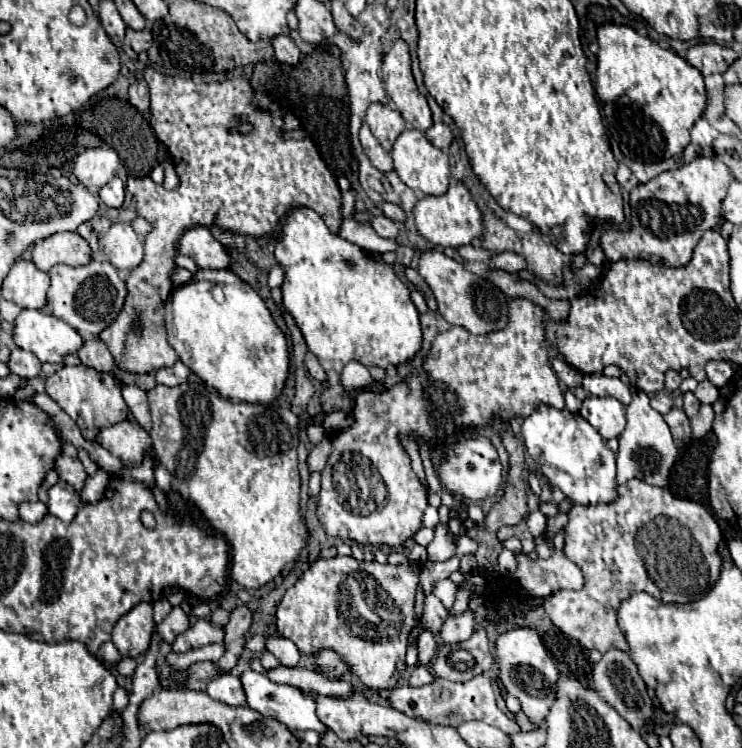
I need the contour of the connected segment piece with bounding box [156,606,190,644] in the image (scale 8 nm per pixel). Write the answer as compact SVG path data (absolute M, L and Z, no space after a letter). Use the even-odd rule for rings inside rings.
M174 606L172 612L170 612L170 616L166 616L164 622L160 622L160 624L156 626L156 632L158 632L158 636L160 636L164 642L172 644L174 638L176 638L178 634L186 632L188 628L190 628L188 616L182 612L180 606Z

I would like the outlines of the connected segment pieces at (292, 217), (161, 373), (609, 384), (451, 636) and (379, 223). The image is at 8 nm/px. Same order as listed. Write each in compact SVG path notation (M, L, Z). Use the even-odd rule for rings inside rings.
M294 208L284 218L274 256L276 264L284 270L284 282L280 286L282 304L296 320L308 350L318 358L326 372L334 370L340 374L350 360L356 360L366 368L378 366L382 370L388 368L388 362L392 366L400 366L414 360L422 346L420 314L410 300L408 286L394 274L390 264L332 234L324 220L310 208Z
M178 360L174 366L170 368L160 368L156 372L156 378L158 378L158 384L166 384L166 386L180 386L186 382L190 370Z
M590 374L590 376L584 376L584 382L582 382L582 388L586 392L590 392L592 396L612 396L616 400L620 400L624 406L630 404L632 400L632 390L626 382L622 382L620 378L608 378L608 376L602 376L602 374Z
M466 610L464 614L456 618L446 618L442 630L440 630L440 640L444 644L460 644L468 640L474 632L474 614Z
M376 216L376 218L372 220L372 228L374 228L376 234L382 236L382 238L396 238L396 236L398 236L396 224L394 224L390 218L386 218L386 216Z

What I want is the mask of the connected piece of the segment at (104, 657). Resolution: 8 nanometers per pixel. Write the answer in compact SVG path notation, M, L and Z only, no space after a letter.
M106 642L102 644L102 648L98 650L98 658L106 664L106 666L112 666L112 664L118 664L120 662L120 654L116 650L116 646L112 642Z

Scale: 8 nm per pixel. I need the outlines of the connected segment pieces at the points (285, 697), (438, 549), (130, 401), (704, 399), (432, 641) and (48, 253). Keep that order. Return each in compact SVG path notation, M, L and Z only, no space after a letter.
M246 670L240 676L244 694L246 694L246 702L252 710L260 712L262 716L268 718L276 718L278 722L286 724L290 730L294 732L304 732L304 730L316 730L316 732L326 732L326 726L316 718L314 712L314 700L310 696L304 696L300 688L288 686L288 684L276 684L272 680L268 680L264 674L258 674L254 670Z
M438 524L434 528L434 538L426 547L428 560L442 562L450 559L456 552L456 534L448 530L446 524Z
M124 386L122 388L122 398L124 398L130 414L138 420L138 424L144 426L146 432L150 432L152 418L150 418L150 408L148 408L146 392L142 392L138 386Z
M708 380L698 382L698 388L694 390L694 396L702 402L702 404L712 404L718 400L718 388L712 386Z
M424 630L418 636L418 660L420 660L420 664L424 664L424 666L430 664L436 650L438 650L438 636L432 630Z
M76 232L54 234L34 244L32 262L42 272L48 272L56 264L84 266L90 262L90 246Z

